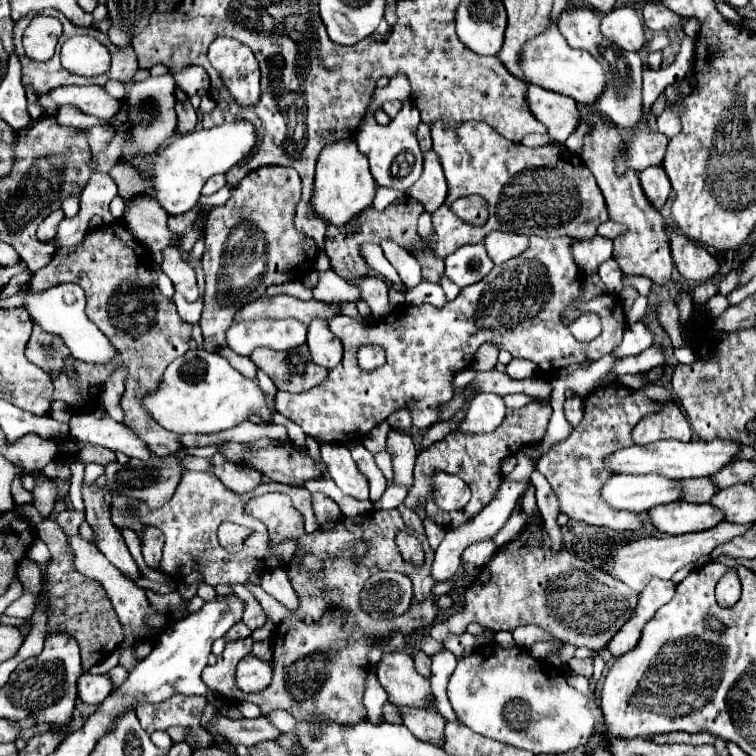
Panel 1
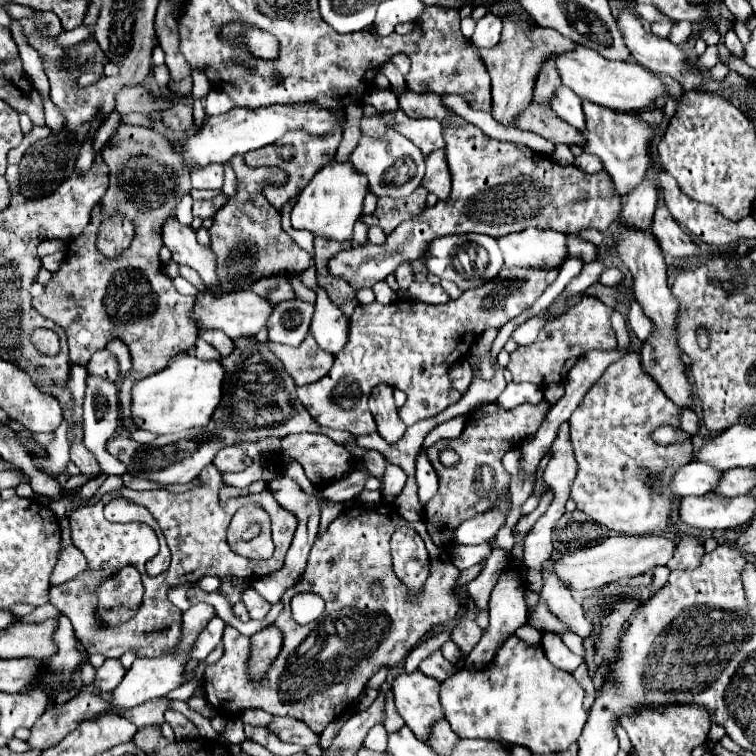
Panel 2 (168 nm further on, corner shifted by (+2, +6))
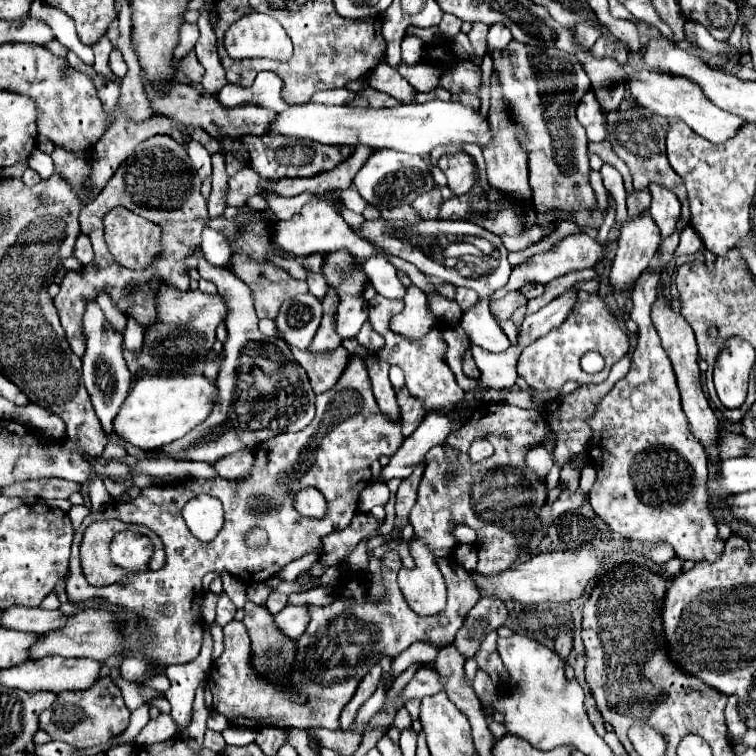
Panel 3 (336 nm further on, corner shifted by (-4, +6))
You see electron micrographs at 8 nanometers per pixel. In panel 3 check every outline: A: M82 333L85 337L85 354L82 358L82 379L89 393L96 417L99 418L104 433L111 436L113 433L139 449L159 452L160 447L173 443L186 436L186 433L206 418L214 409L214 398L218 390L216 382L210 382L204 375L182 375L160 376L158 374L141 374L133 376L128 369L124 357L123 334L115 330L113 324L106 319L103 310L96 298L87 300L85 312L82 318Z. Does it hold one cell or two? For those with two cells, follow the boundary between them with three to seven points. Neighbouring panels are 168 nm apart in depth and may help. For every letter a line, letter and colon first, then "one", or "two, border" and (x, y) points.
A: two, border (135, 377), (129, 392), (112, 420), (114, 432)

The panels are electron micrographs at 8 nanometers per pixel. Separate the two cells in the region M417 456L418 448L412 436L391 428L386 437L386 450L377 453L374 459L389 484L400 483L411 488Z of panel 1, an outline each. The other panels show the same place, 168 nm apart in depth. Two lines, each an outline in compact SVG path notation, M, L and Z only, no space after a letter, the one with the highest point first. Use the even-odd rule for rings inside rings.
M391 428L386 437L386 450L392 460L394 472L393 483L400 483L408 488L414 480L414 466L418 456L418 448L412 436L404 431Z
M387 450L380 451L374 456L374 459L382 471L383 476L387 479L388 483L390 484L394 481L394 472L392 469L392 460L391 457L388 455Z

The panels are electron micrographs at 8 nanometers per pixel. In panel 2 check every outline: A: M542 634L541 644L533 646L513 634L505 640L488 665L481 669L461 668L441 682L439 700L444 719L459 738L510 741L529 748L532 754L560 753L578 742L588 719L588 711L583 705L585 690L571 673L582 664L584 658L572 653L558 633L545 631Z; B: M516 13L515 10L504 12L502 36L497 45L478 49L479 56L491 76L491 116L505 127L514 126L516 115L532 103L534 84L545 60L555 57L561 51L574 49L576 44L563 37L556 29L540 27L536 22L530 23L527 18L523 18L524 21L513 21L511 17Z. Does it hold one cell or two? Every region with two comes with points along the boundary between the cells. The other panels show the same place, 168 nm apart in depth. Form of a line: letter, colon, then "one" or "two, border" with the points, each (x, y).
A: two, border (541, 643), (544, 654), (558, 668), (570, 673)
B: one

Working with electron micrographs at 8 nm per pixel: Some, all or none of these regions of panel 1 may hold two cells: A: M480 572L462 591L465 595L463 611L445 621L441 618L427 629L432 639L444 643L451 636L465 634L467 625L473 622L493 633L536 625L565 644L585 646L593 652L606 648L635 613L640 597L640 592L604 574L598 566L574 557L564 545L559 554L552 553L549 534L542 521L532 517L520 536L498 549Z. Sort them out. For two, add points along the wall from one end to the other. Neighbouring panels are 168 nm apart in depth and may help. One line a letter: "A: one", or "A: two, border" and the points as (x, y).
A: one

